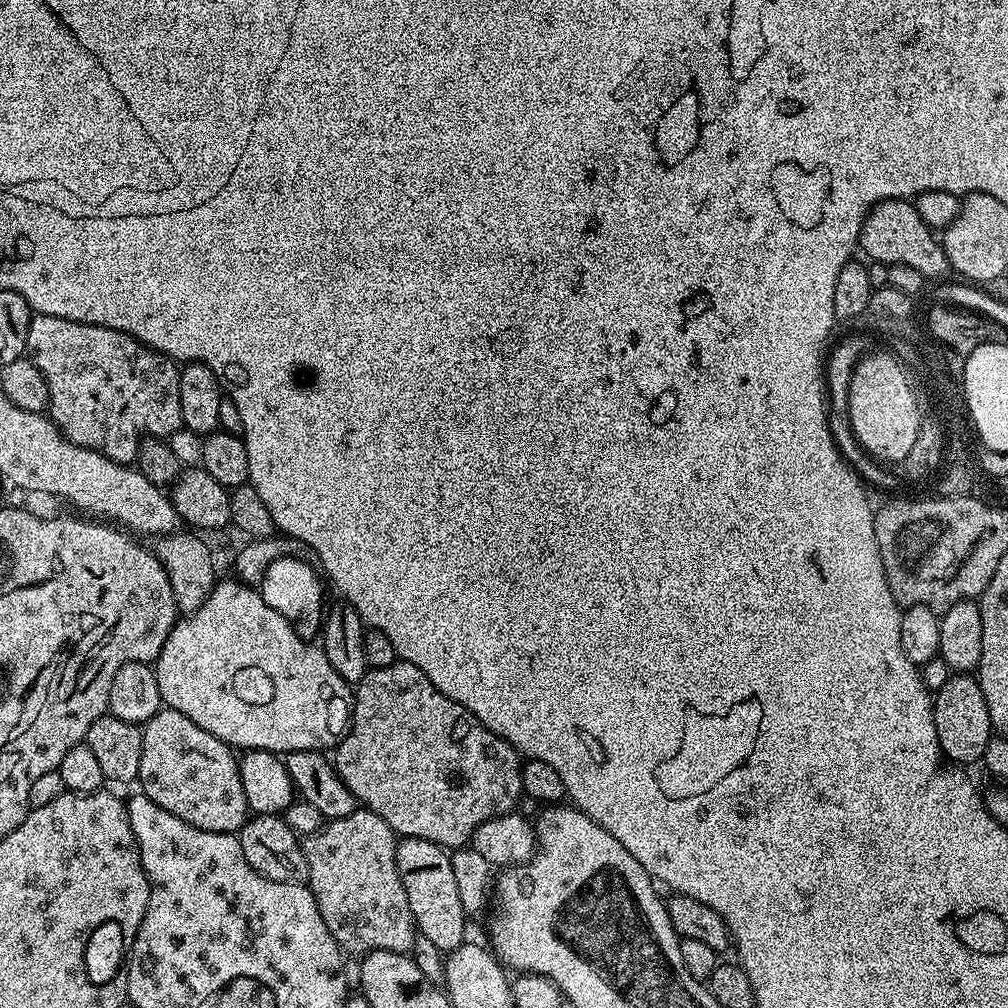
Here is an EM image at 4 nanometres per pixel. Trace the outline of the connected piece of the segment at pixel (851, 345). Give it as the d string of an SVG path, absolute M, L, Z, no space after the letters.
M868 332L864 334L852 334L844 337L836 346L833 345L831 352L826 360L825 365L825 383L826 394L828 397L828 425L830 426L831 436L835 440L835 444L840 451L840 455L855 470L861 479L869 485L874 484L878 488L894 488L898 484L903 483L901 473L895 469L885 472L885 468L875 457L868 454L867 451L857 442L851 422L849 422L849 382L852 377L853 370L856 368L857 362L864 355L869 354L875 349L875 337Z

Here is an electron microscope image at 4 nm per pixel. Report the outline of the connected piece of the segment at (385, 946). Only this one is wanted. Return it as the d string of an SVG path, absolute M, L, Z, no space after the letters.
M363 806L346 814L346 818L327 821L317 832L303 837L308 867L307 887L311 888L318 902L318 910L322 914L322 922L326 922L326 930L330 930L330 934L345 953L363 954L374 950L411 953L412 943L417 935L416 919L410 914L410 902L406 902L402 878L398 878L397 839L396 833L384 819Z

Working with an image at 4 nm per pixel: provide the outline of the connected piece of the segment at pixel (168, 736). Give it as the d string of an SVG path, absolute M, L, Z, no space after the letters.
M161 707L154 718L142 728L142 762L138 784L141 784L143 795L151 798L162 810L174 814L174 818L182 818L190 826L207 832L239 833L240 827L248 820L249 811L246 794L240 781L240 761L237 753L214 734L202 730L195 722L190 722L186 714L178 714L178 710Z

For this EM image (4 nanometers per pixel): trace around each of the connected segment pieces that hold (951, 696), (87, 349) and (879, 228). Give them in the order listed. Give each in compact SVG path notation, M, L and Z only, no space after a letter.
M952 674L946 684L934 692L932 709L941 753L956 766L983 761L986 742L990 742L994 729L990 710L986 710L986 698L982 698L979 679L972 674Z
M36 314L29 322L25 346L27 359L42 374L48 391L47 415L70 442L94 450L119 464L131 465L139 457L143 436L167 438L182 427L180 368L177 361L147 348L130 334L106 326Z
M911 199L883 200L874 205L864 219L858 248L861 253L864 251L868 255L869 261L910 266L910 270L918 270L918 274L926 278L940 276L950 268L943 243L919 216Z

